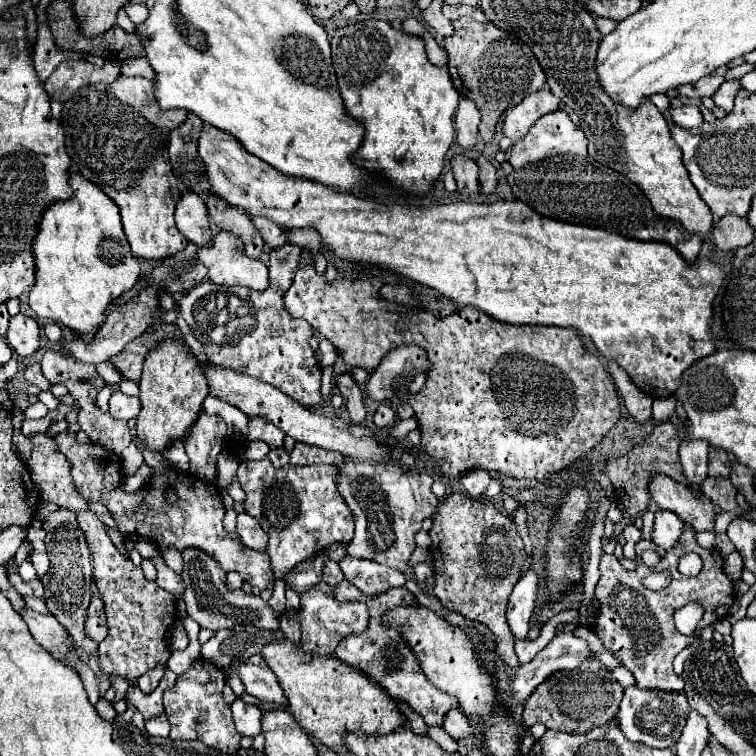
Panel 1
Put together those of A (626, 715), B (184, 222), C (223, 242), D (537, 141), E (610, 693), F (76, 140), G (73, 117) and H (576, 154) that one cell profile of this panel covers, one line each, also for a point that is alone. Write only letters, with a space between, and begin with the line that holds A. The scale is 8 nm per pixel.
A
B
C
D H
E
F G

